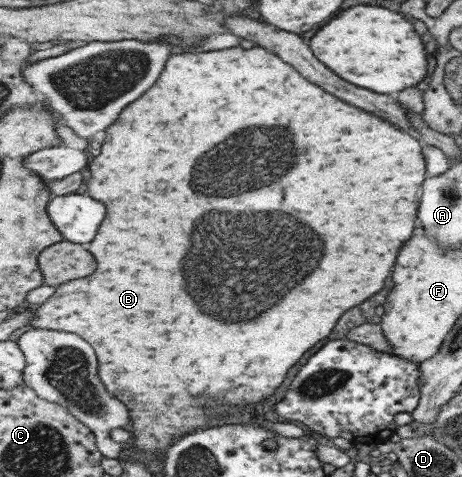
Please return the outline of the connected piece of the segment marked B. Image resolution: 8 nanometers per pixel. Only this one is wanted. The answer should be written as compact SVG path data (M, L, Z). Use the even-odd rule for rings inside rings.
M258 45L254 49L232 47L226 51L214 51L214 53L210 51L200 55L192 53L174 55L168 61L162 77L154 83L154 87L148 89L138 101L130 103L126 111L122 111L120 119L112 127L108 127L102 153L90 163L90 175L92 175L88 183L90 197L98 197L98 201L106 201L108 205L106 221L102 223L102 229L98 231L94 245L90 245L90 251L98 257L98 273L86 279L59 285L53 297L34 311L35 317L30 326L78 333L86 337L86 341L90 341L94 349L98 349L99 374L102 382L114 397L122 399L132 411L130 421L134 419L136 423L132 425L136 449L157 456L164 455L164 451L168 453L168 449L182 437L186 437L186 433L192 435L209 427L210 419L214 417L222 417L222 422L225 422L230 420L232 411L241 413L254 405L266 407L267 403L264 401L268 401L273 392L280 389L290 369L298 365L298 361L312 347L332 333L342 313L364 303L370 295L376 295L380 289L384 289L386 285L384 281L386 277L390 277L394 269L394 259L398 249L404 245L406 239L410 239L414 231L420 183L424 179L424 161L420 155L420 145L418 141L414 141L413 135L402 133L402 130L398 131L394 124L390 125L390 121L386 123L385 119L340 101L322 87L304 79L292 65L284 63L278 55ZM190 183L194 183L196 191L192 189ZM208 195L222 195L222 197L208 197ZM240 319L254 319L254 321L234 323ZM206 403L210 405L226 403L230 407L220 407L220 411L210 407L208 413L204 411Z

